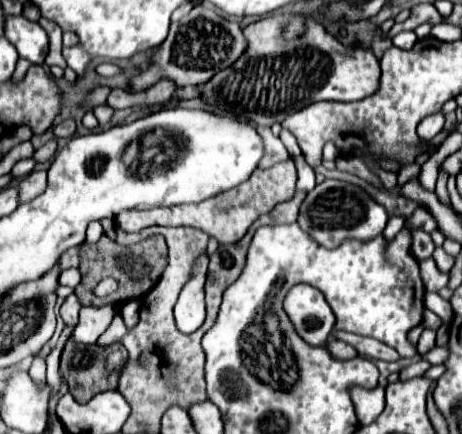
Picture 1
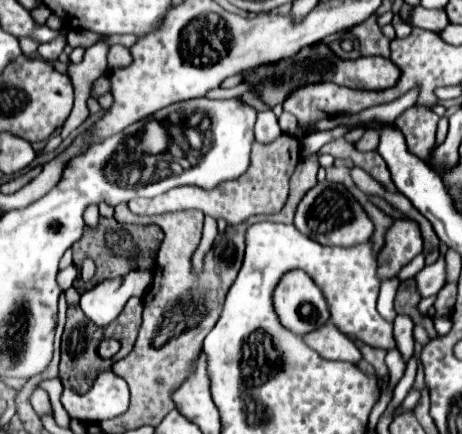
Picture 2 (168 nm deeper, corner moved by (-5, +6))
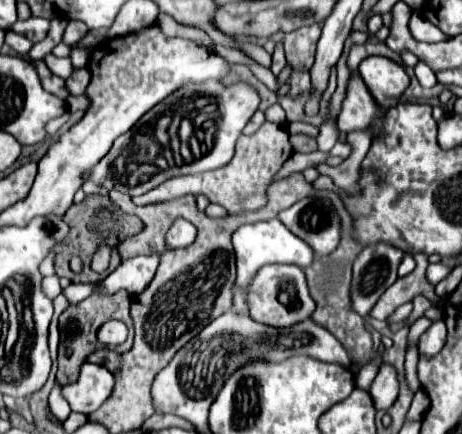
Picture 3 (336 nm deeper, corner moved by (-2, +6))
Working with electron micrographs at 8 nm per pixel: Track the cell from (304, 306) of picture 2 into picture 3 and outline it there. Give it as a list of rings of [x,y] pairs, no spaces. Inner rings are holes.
[[[269,264],[257,270],[245,288],[245,300],[249,306],[249,316],[253,320],[275,328],[297,324],[313,314],[313,300],[305,284],[305,274],[299,266],[293,264]]]

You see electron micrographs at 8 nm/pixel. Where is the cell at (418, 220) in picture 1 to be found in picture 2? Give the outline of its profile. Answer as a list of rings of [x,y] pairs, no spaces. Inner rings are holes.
[[[400,218],[386,232],[386,244],[378,254],[380,278],[392,278],[406,266],[414,256],[422,254],[422,236],[416,220]]]

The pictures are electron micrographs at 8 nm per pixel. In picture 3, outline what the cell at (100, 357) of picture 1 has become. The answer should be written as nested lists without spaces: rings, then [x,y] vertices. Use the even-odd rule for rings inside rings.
[[[119,290],[119,292],[113,294],[113,296],[105,296],[105,294],[95,292],[95,294],[91,294],[87,300],[83,300],[81,304],[69,306],[69,308],[63,312],[63,318],[61,318],[63,322],[61,322],[59,330],[63,330],[63,332],[61,332],[63,344],[73,348],[73,356],[71,356],[71,358],[65,358],[65,356],[63,356],[63,350],[59,350],[59,370],[57,370],[57,382],[59,382],[59,384],[65,386],[65,384],[71,384],[73,380],[77,380],[81,364],[83,364],[85,358],[87,358],[91,352],[95,352],[97,346],[99,346],[99,342],[97,342],[97,326],[101,326],[103,322],[107,322],[107,320],[111,320],[111,318],[125,322],[125,326],[129,328],[129,338],[119,346],[119,352],[127,352],[127,350],[131,348],[131,344],[133,344],[133,324],[131,324],[131,316],[129,316],[129,294],[127,294],[125,290]]]

